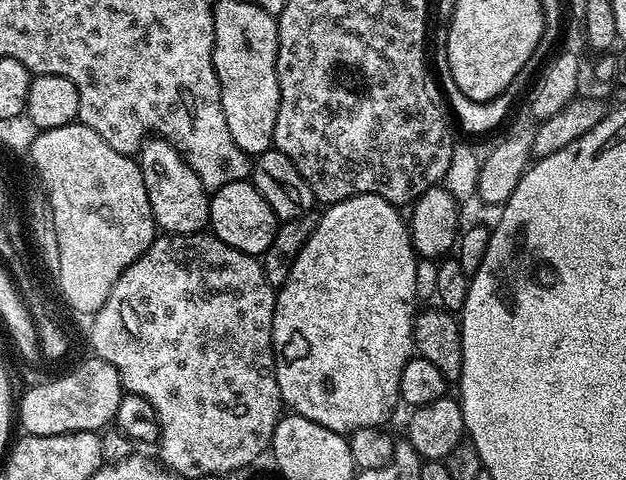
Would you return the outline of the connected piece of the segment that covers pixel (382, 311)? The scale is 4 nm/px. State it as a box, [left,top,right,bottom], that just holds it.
[273,194,419,435]

